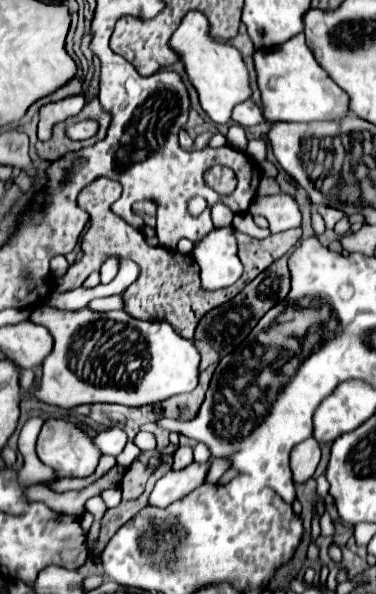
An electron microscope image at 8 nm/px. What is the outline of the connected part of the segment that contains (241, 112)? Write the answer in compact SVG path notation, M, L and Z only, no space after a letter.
M244 100L232 110L232 120L240 126L254 126L254 124L260 124L264 116L260 106L256 106L252 100Z

